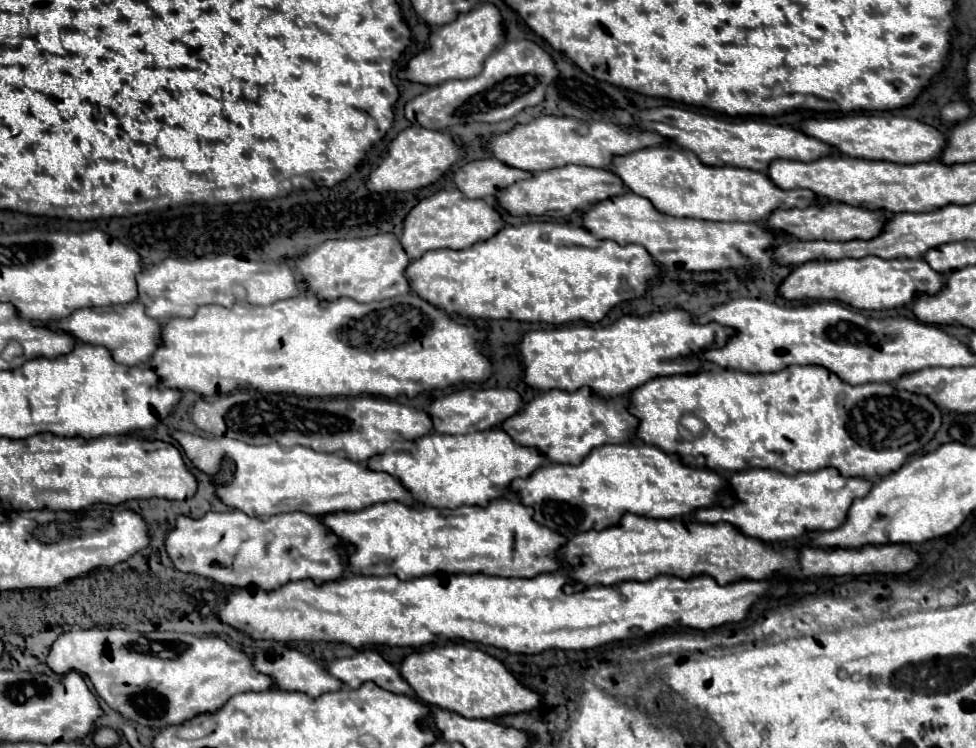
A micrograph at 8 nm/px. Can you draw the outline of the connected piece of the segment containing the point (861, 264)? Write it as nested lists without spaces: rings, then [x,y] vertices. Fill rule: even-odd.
[[[839,259],[839,261],[809,261],[795,267],[779,285],[779,295],[789,301],[839,301],[855,309],[895,309],[913,301],[915,291],[937,293],[943,285],[943,275],[935,273],[923,259]]]

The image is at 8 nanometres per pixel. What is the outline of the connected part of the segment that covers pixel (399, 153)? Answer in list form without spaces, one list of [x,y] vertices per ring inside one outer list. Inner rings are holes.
[[[411,125],[411,127],[403,129],[395,139],[391,139],[385,157],[369,173],[365,185],[369,191],[375,191],[375,193],[421,189],[425,185],[435,183],[461,157],[463,157],[463,151],[457,149],[451,135],[431,131],[431,129],[419,127],[419,125]]]

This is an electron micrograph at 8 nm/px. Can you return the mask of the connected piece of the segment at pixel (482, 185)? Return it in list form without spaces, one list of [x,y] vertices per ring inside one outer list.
[[[479,159],[455,169],[453,183],[467,199],[485,199],[527,177],[531,173],[507,167],[497,159]]]

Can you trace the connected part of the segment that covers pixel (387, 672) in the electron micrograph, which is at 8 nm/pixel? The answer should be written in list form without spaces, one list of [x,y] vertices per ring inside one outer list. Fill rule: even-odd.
[[[363,651],[353,657],[335,659],[333,663],[327,665],[327,673],[351,689],[357,689],[363,683],[371,681],[377,687],[391,693],[399,693],[399,695],[413,693],[409,683],[399,675],[399,671],[375,651]]]

